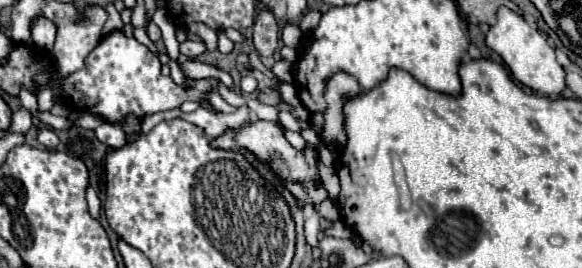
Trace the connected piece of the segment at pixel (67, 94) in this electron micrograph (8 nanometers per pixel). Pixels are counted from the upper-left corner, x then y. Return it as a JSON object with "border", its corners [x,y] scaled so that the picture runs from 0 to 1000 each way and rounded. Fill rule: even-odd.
{"border":[[[210,116],[179,131],[155,190],[144,250],[110,295],[103,295],[103,384],[120,414],[148,414],[175,437],[186,459],[210,459],[220,429],[247,444],[271,414],[309,399],[316,377],[337,377],[347,399],[368,414],[357,362],[375,340],[375,295],[330,295],[316,287],[320,317],[302,317],[296,287],[275,272],[271,213],[230,138],[216,138]]]}

